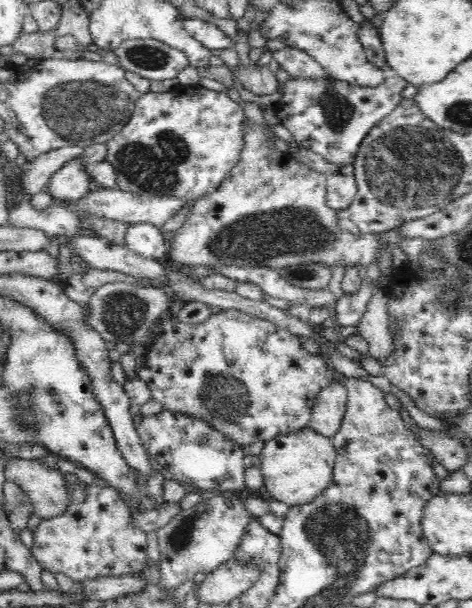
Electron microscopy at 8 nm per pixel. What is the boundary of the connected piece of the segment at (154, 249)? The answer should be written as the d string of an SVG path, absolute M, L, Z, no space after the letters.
M151 223L129 224L124 235L124 245L137 254L165 262L166 242L162 231Z

